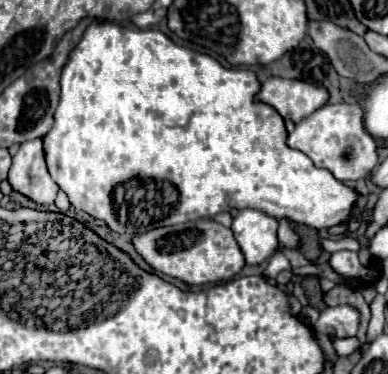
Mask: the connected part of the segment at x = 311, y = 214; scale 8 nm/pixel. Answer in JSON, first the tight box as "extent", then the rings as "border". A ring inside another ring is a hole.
{"extent":[43,20,359,234],"border":[[[95,20],[93,26],[85,30],[77,48],[71,52],[69,62],[61,74],[61,98],[55,110],[55,124],[43,138],[49,174],[57,182],[57,186],[67,194],[71,206],[91,214],[93,218],[103,220],[113,232],[119,234],[133,234],[133,232],[143,234],[153,218],[157,218],[159,226],[173,226],[189,220],[213,218],[215,214],[229,212],[233,208],[235,210],[257,208],[277,220],[285,218],[295,224],[307,224],[315,230],[325,230],[337,222],[347,220],[353,214],[355,202],[359,200],[357,192],[353,188],[347,188],[343,182],[335,180],[329,170],[315,168],[315,164],[303,152],[295,152],[285,144],[287,130],[283,118],[277,114],[277,110],[273,110],[273,106],[255,102],[255,94],[259,92],[259,88],[261,82],[257,80],[255,72],[243,68],[223,68],[209,54],[199,54],[191,48],[177,46],[169,36],[165,36],[159,30],[139,30],[139,28],[135,30],[123,28],[115,22]]]}

